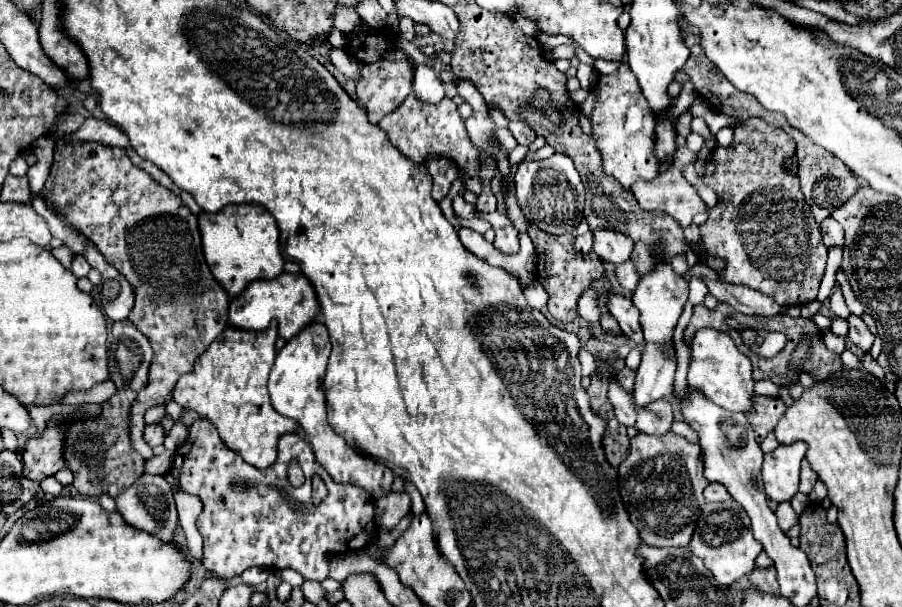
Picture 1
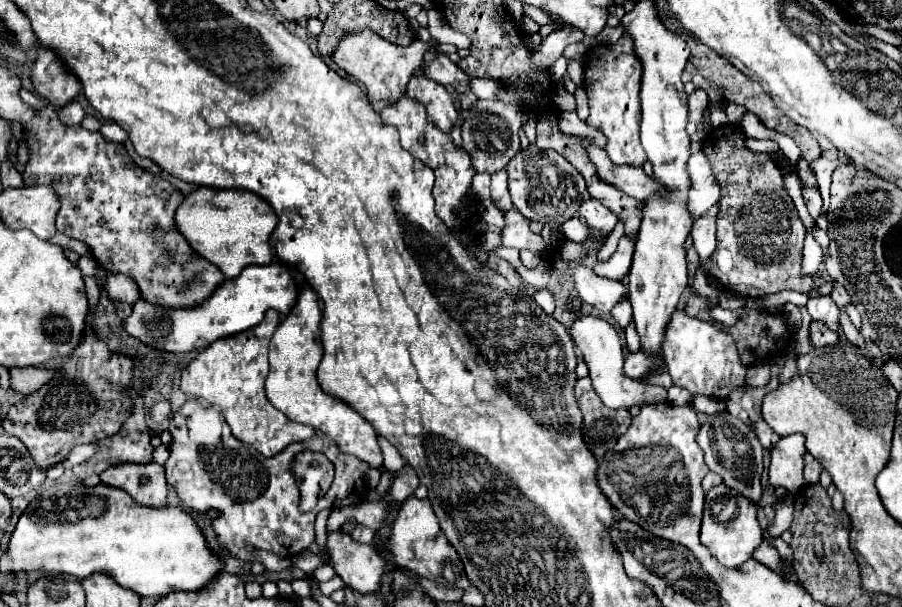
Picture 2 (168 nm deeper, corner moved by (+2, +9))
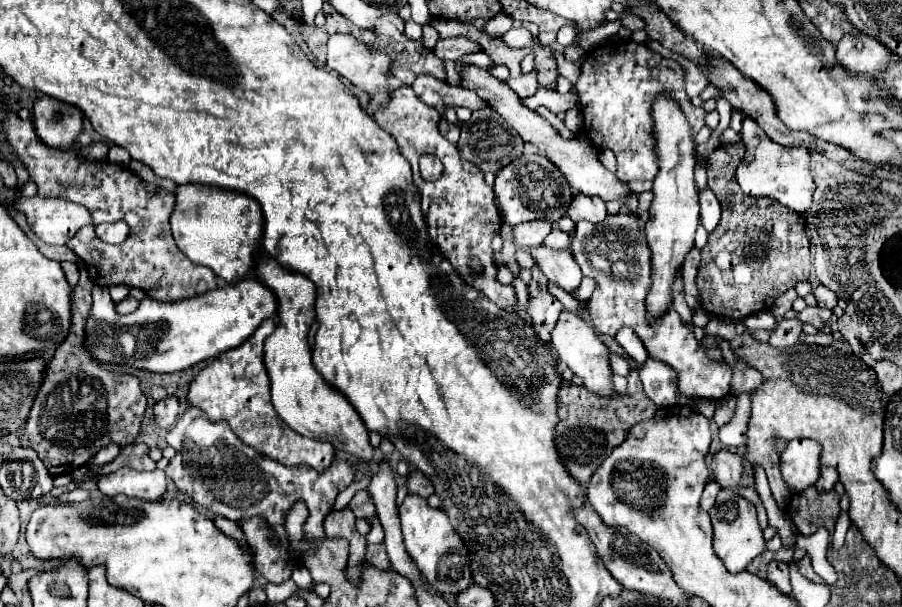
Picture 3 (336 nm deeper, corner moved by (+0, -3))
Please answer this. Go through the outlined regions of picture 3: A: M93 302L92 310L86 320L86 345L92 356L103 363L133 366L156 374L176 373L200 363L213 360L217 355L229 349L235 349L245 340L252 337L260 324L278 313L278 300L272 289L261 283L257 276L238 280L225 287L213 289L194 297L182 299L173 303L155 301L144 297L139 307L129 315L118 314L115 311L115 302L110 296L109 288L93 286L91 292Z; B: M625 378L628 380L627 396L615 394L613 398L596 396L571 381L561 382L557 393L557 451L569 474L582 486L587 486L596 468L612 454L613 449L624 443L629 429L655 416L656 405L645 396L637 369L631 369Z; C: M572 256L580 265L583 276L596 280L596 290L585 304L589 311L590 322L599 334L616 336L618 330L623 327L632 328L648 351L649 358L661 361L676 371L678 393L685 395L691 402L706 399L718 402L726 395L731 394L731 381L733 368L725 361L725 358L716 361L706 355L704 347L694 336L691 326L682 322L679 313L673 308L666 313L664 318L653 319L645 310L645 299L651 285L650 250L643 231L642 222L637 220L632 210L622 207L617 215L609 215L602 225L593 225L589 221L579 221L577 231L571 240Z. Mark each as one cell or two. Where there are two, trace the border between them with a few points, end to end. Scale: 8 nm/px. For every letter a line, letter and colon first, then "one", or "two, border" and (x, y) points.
A: one
B: one
C: one

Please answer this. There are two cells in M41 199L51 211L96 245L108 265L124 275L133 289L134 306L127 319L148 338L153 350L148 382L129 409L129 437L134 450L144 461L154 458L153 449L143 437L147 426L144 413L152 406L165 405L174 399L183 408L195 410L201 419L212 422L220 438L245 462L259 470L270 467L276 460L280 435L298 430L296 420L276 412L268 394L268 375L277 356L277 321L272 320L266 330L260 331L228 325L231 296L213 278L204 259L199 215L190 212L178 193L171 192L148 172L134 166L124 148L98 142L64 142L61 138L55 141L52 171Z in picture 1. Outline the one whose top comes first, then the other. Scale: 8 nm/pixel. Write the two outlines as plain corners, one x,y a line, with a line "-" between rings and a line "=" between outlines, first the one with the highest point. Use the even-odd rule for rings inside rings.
56,138
55,141
52,171
44,184
41,199
45,201
47,207
49,207
51,211
60,215
63,219
66,219
67,222
73,226
73,229
80,231
80,233
87,238
87,241
96,245
97,250
100,250
100,253
102,253
102,256
104,256
106,262
108,262
108,265
114,266
120,274
125,276
128,283
131,284
135,300
132,311
127,319
139,332
141,332
143,337
148,338
153,350
153,358
149,367
148,382
146,383
146,386
137,393
137,398
134,400
134,403
131,404
129,409
129,437
132,447
134,447
134,450
136,450
141,458
144,461
152,460
155,454
152,451
153,449
146,444
143,437
144,430
147,426
147,423
144,420
144,413
149,408
152,408
152,406
167,404
173,394
174,386
176,386
180,377
192,370
196,358
200,357
200,354
204,353
204,350
212,344
212,341
214,341
214,339
226,329
229,321
228,312
231,296
228,295
224,288
220,286
220,283
213,278
208,263
204,259
202,235
199,227
199,215
196,216
190,212
190,208
183,204
178,193
171,192
162,184
158,184
148,172
144,172
144,170
134,166
124,148
104,146
98,142
64,142
61,138
=
276,320
260,331
227,325
196,358
192,370
180,377
171,396
183,408
195,410
201,419
212,422
225,444
259,470
276,460
280,435
298,430
296,420
276,412
268,394
268,375
277,356
276,338

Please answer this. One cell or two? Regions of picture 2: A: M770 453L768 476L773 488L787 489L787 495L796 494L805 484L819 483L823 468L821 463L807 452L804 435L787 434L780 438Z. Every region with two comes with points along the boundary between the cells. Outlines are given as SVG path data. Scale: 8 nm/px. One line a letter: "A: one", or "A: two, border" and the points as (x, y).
A: two, border (807, 452), (804, 455), (803, 468), (805, 483)

